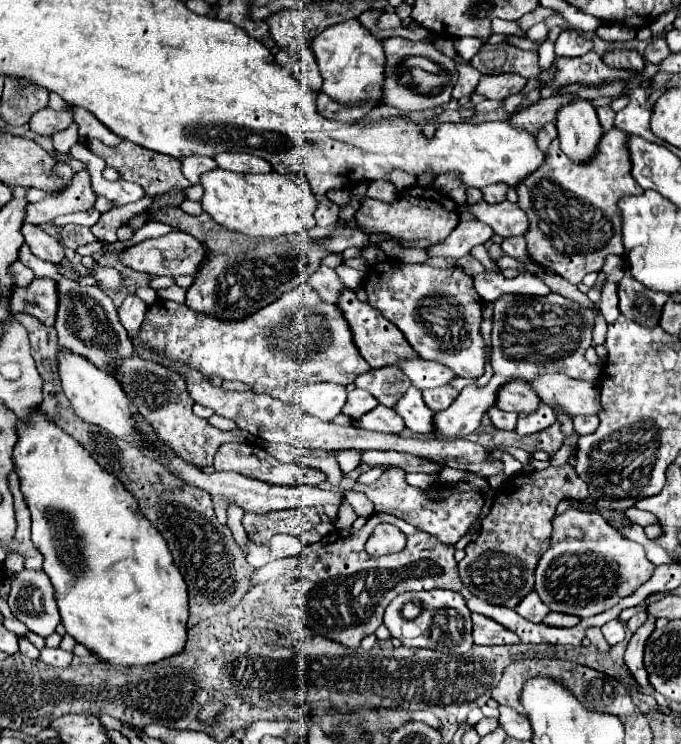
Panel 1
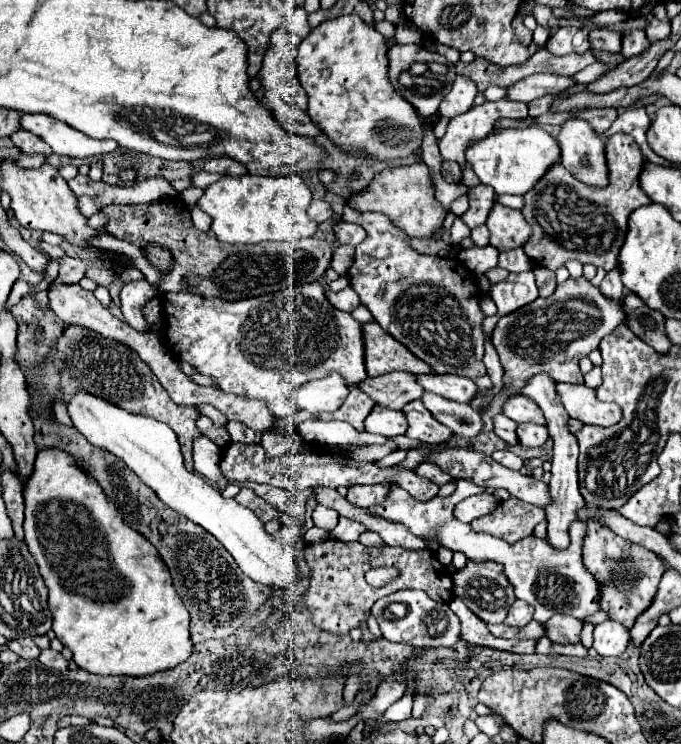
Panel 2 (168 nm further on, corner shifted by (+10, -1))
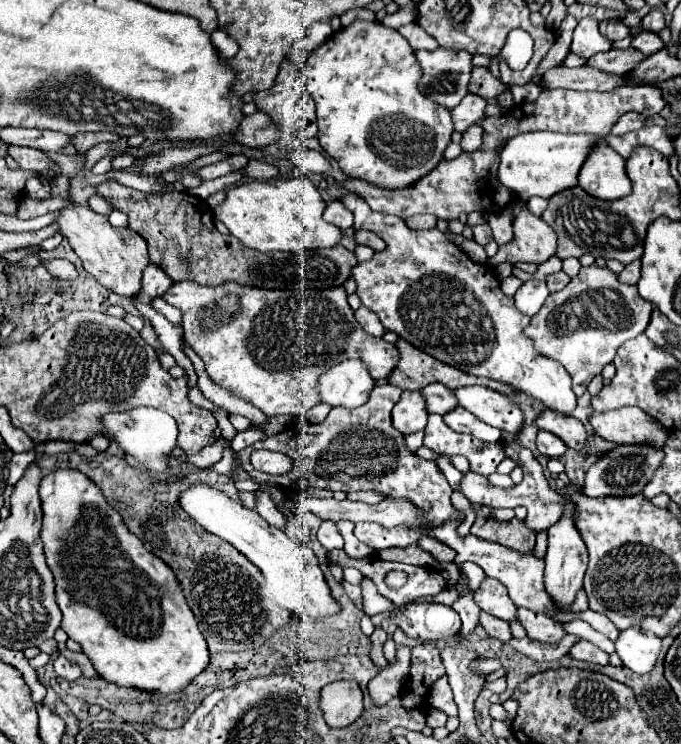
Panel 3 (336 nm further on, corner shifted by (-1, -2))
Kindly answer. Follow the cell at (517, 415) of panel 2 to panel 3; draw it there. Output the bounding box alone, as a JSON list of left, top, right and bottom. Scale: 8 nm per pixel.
[537,411,587,453]

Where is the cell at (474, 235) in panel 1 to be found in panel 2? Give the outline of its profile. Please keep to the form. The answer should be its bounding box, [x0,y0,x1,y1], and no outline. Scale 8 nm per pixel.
[472,226,490,246]

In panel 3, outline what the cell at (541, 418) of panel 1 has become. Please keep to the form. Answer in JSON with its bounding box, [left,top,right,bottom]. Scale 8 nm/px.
[537,431,567,457]

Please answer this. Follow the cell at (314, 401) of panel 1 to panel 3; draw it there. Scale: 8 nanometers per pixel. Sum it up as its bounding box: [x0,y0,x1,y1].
[319,359,377,409]

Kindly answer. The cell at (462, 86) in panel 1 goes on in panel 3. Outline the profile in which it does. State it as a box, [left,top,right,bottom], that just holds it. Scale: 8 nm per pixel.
[453,93,487,133]

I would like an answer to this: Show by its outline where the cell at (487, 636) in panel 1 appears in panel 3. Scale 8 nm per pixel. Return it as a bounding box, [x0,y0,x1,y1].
[509,635,579,661]

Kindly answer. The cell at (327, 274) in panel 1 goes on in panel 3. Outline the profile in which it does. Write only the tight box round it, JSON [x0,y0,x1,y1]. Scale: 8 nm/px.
[355,305,385,337]

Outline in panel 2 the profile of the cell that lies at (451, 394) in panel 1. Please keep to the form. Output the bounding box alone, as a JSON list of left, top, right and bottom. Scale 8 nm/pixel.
[422,392,482,438]

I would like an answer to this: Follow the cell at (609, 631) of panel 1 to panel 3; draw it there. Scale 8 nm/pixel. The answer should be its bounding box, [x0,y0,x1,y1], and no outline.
[615,629,661,675]

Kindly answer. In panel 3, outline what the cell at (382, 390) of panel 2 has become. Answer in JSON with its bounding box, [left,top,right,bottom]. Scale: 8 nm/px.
[421,383,459,415]

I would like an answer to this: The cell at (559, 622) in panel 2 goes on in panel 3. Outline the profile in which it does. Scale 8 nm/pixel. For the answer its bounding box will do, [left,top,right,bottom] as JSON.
[515,607,565,643]

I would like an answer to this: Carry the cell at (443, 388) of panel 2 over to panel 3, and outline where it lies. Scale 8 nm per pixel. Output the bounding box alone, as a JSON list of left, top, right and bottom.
[455,385,525,439]

